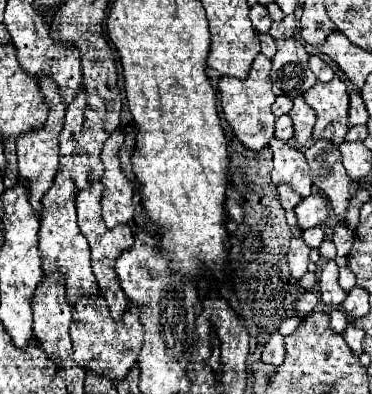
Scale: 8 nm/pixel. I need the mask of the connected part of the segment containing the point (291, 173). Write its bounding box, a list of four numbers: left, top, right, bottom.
[269,139,311,199]

